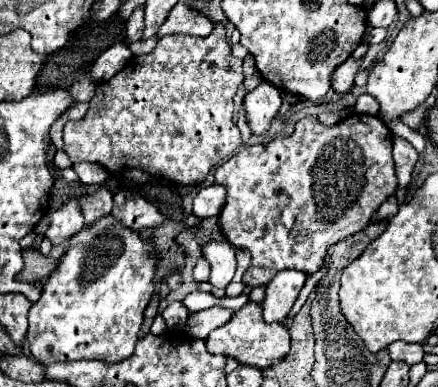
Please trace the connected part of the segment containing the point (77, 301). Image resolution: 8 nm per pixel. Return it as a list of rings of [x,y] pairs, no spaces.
[[[111,214],[97,220],[97,224],[83,226],[71,238],[67,252],[61,256],[57,268],[45,282],[39,302],[35,302],[29,310],[27,338],[31,344],[31,354],[41,364],[73,360],[105,360],[107,364],[117,364],[129,358],[135,350],[143,312],[155,292],[153,278],[157,258],[159,252],[151,240],[144,240],[131,228],[125,228],[119,220],[113,220]]]

